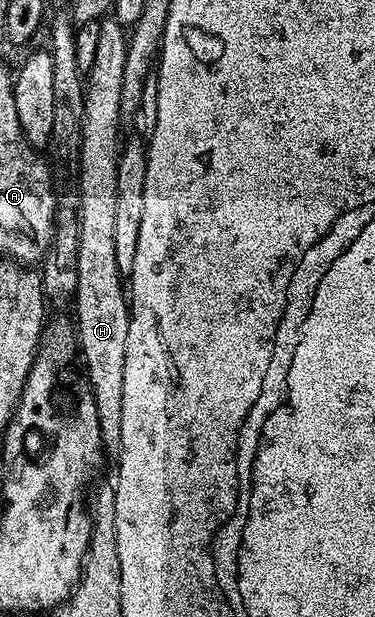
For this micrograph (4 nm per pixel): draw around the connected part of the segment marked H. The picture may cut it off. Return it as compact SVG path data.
M113 16L103 17L98 22L98 31L96 57L92 59L92 68L84 78L82 140L77 149L79 255L76 256L77 281L72 305L80 362L82 358L86 365L86 382L90 385L88 394L96 404L102 444L107 451L117 452L122 448L120 411L124 405L124 344L128 344L130 308L123 277L116 268L113 226L116 216L116 168L120 153L118 125L124 122L120 112L120 91L124 89L128 34L122 23Z

